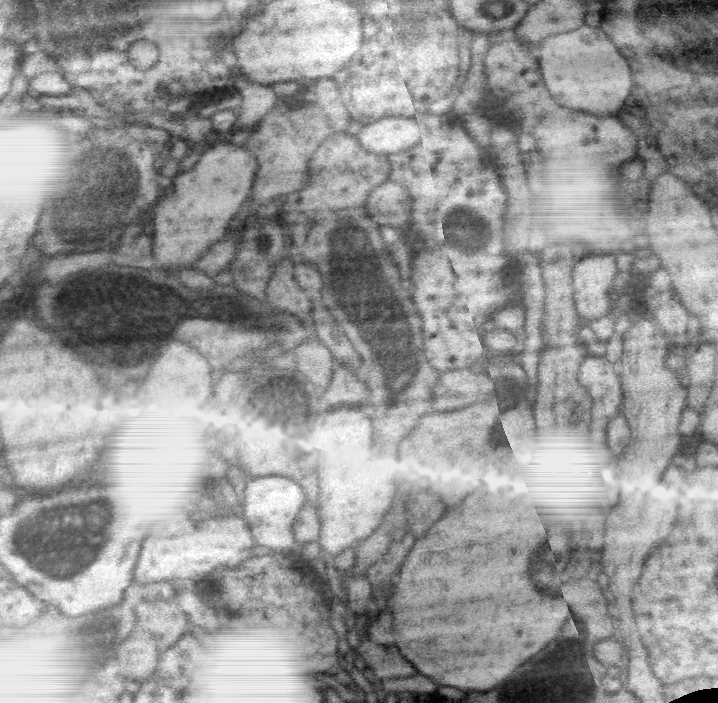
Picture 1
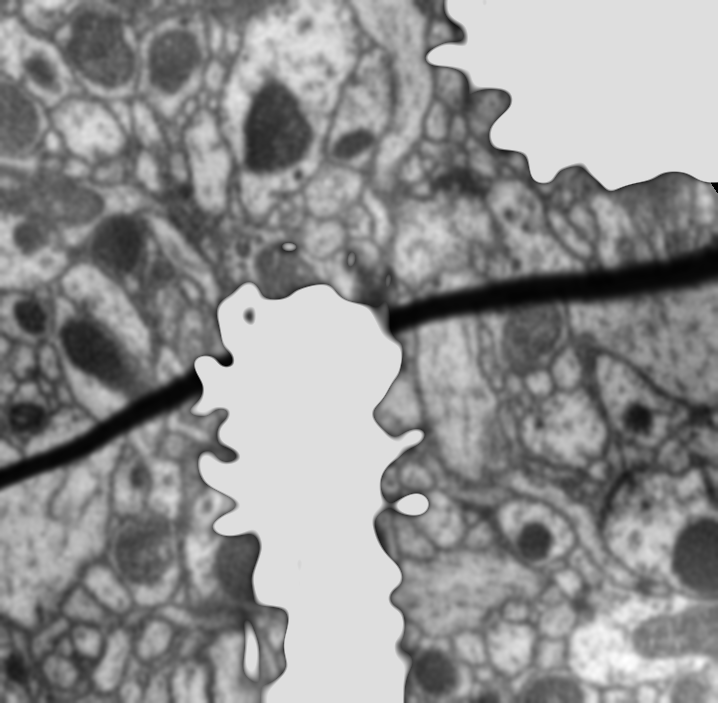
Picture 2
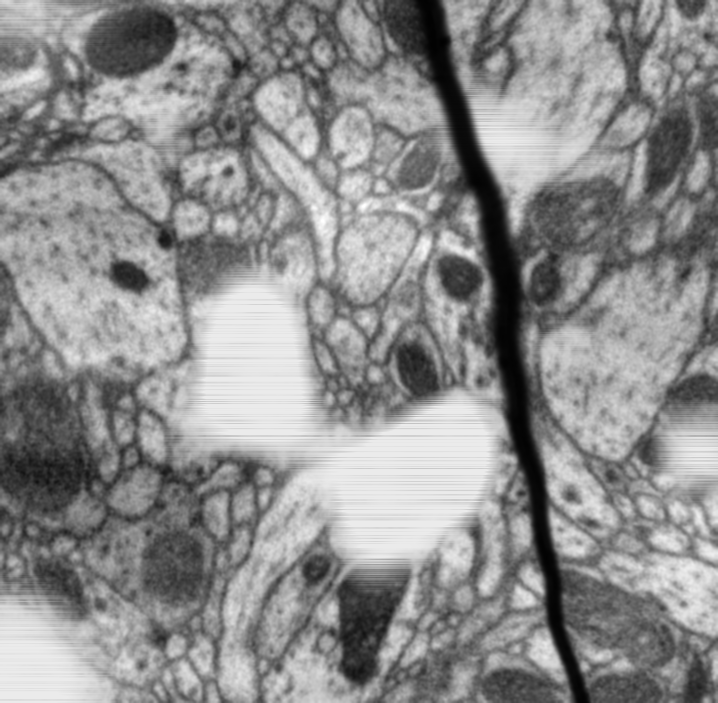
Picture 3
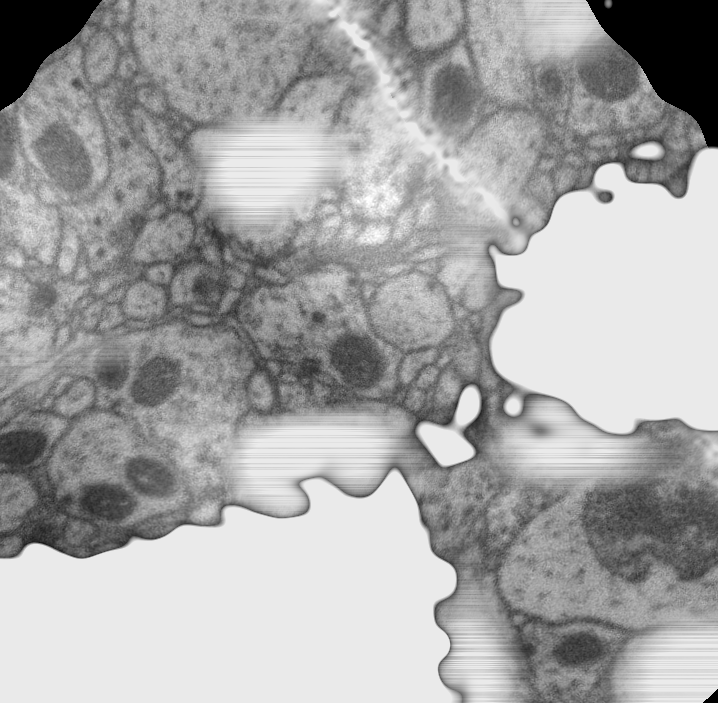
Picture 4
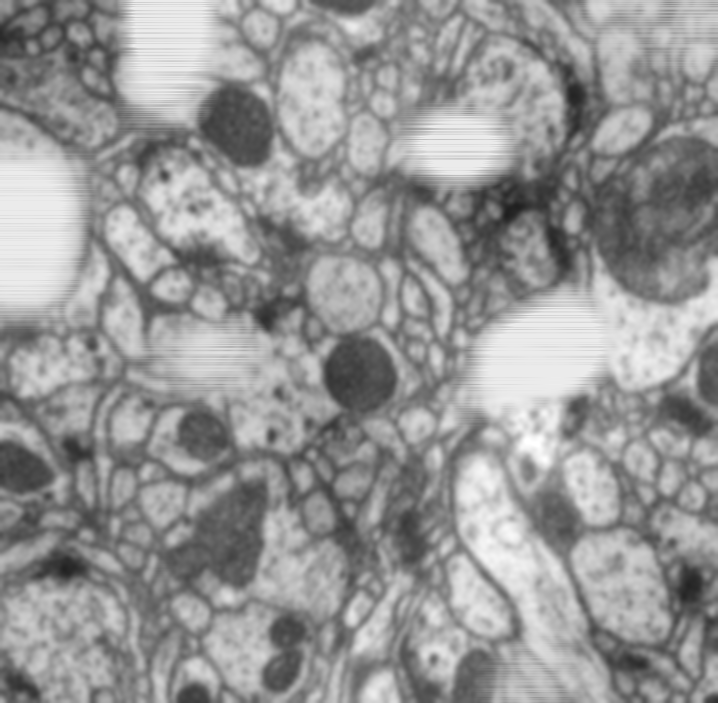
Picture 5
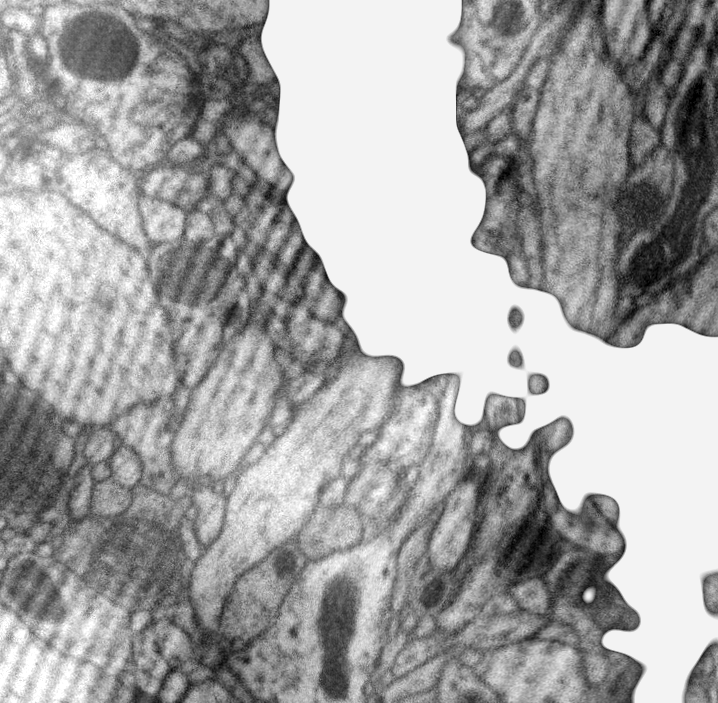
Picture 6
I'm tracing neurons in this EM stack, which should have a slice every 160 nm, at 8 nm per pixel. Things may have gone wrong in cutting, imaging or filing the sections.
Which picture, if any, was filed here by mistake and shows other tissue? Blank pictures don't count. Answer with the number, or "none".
1

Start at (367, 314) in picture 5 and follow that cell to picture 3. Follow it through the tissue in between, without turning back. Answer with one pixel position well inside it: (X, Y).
(371, 251)

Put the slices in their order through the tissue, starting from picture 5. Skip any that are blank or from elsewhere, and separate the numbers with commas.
5, 4, 2, 3, 6

